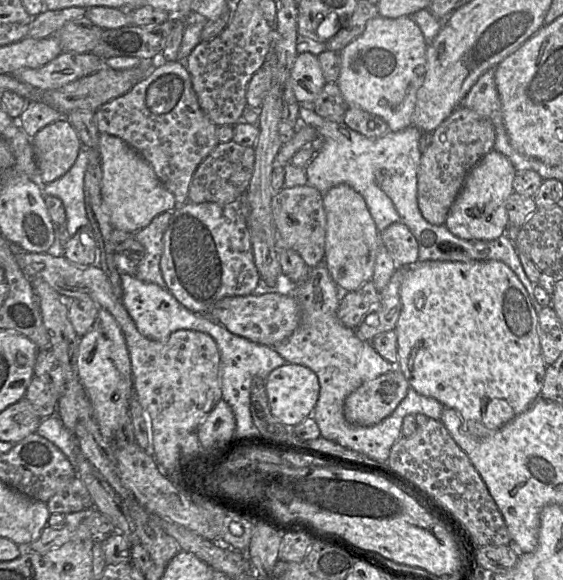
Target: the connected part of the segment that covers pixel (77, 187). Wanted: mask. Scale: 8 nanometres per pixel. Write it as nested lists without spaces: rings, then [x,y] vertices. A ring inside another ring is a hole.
[[[82,148],[72,167],[60,178],[41,184],[44,195],[59,198],[66,214],[65,231],[72,237],[79,228],[89,225],[85,208],[84,176],[88,165],[87,148]]]

